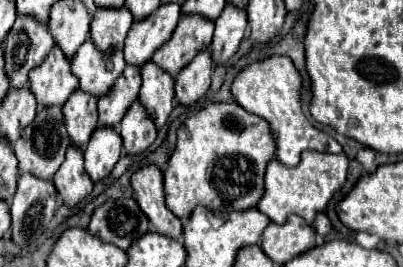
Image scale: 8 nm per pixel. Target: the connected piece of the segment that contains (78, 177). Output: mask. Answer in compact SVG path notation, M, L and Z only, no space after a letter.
M68 146L66 160L54 174L54 184L66 206L76 206L92 192L92 180L84 170L84 152L76 146Z

